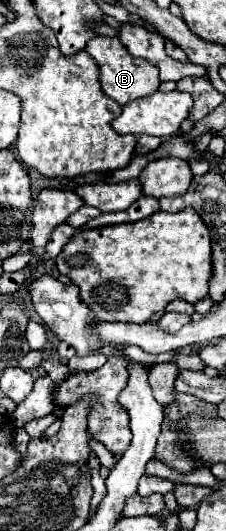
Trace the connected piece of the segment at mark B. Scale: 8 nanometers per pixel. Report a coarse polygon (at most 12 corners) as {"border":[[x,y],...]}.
{"border":[[94,36],[86,52],[104,94],[120,106],[158,90],[158,68],[118,38]]}

